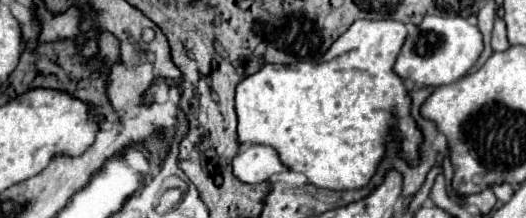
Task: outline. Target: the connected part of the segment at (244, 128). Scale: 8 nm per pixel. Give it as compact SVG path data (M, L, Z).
M359 19L355 21L331 47L325 55L329 55L329 59L321 59L319 63L309 63L309 61L301 61L301 63L289 63L289 65L265 65L261 67L261 71L245 77L237 87L235 87L235 111L237 111L237 141L239 145L247 145L247 143L253 143L253 145L269 145L277 151L281 163L291 169L291 171L297 171L297 173L303 173L307 177L307 183L315 185L315 187L323 187L323 189L335 189L335 191L345 191L345 189L361 189L369 183L369 179L375 175L377 171L377 163L383 159L385 155L385 143L389 139L389 129L395 125L397 121L397 129L399 129L399 135L403 137L403 155L409 159L411 165L415 165L419 161L419 145L421 145L421 133L419 129L415 127L411 115L409 115L409 95L407 95L407 89L403 87L403 81L395 75L393 71L393 63L405 43L405 37L407 37L407 29L401 21L395 21L395 19L381 19L381 21L369 21L369 19Z

